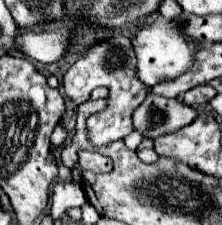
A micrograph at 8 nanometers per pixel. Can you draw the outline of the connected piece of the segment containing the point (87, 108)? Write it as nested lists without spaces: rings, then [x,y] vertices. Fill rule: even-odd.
[[[106,99],[89,100],[81,104],[77,110],[77,132],[85,132],[85,120],[98,110],[103,110],[106,105]]]

